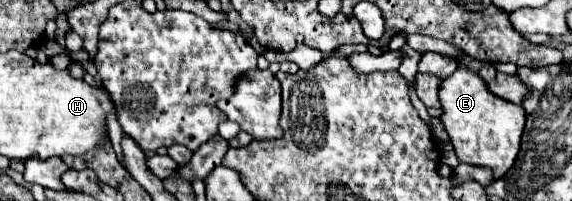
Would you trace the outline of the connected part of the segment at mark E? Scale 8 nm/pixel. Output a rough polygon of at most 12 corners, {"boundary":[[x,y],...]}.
{"boundary":[[460,65],[440,85],[458,161],[500,179],[516,161],[522,105]]}

